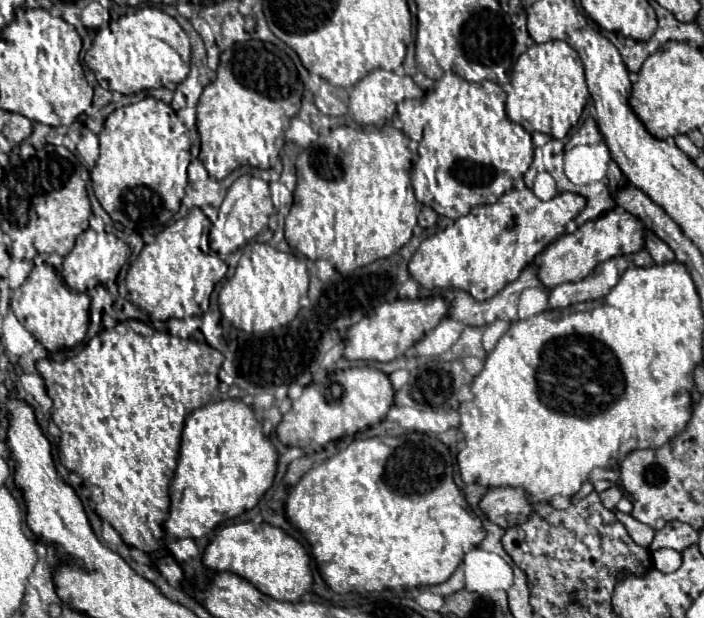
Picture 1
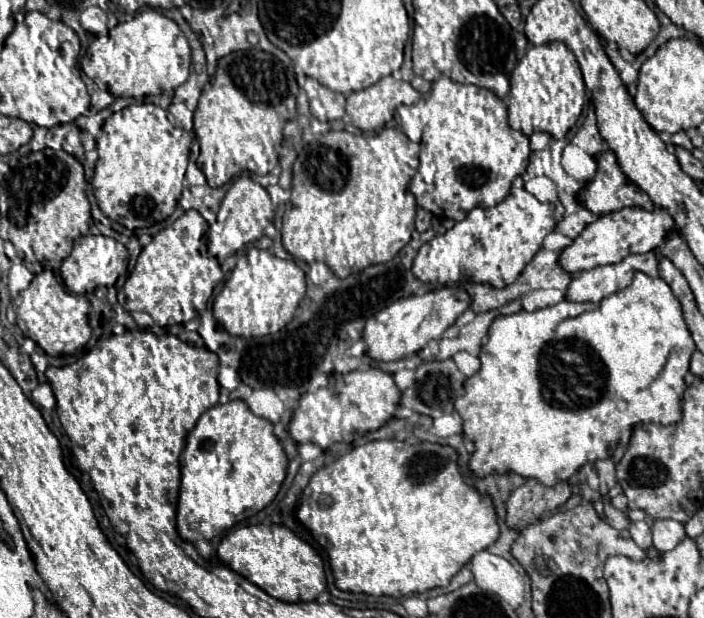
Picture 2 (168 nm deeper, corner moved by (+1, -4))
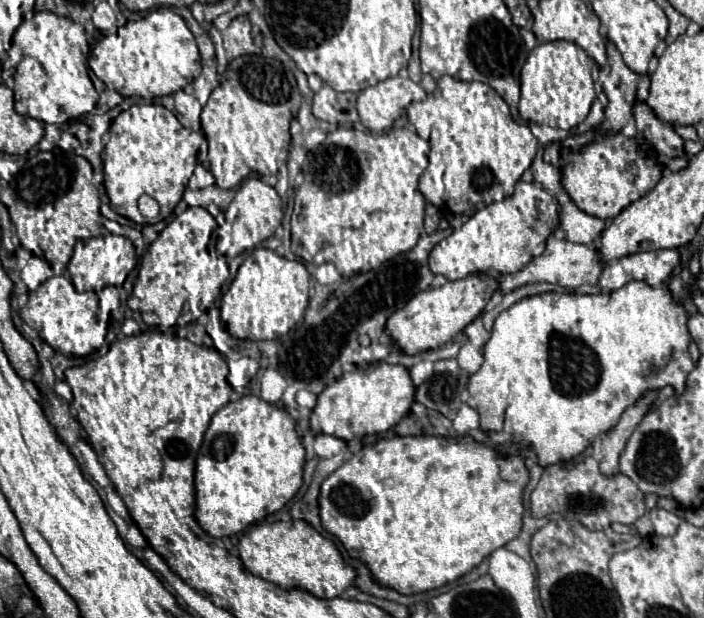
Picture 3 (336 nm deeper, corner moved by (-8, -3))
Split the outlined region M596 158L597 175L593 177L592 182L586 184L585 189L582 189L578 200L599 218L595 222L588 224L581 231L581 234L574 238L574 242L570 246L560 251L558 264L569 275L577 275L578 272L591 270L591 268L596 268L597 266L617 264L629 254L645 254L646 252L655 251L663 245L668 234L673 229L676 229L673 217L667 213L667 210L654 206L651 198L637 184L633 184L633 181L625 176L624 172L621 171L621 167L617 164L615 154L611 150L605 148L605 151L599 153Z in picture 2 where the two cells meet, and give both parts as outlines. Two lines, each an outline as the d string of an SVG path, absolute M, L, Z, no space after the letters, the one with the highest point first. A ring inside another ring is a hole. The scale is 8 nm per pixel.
M605 148L596 158L597 175L586 184L578 197L585 208L596 216L618 212L623 208L639 207L647 211L657 208L651 198L621 171L611 150Z
M639 207L623 208L618 212L601 214L574 238L570 246L560 251L558 264L569 275L577 275L597 266L617 264L629 254L645 254L659 249L673 229L676 229L673 217L662 207L652 211Z

